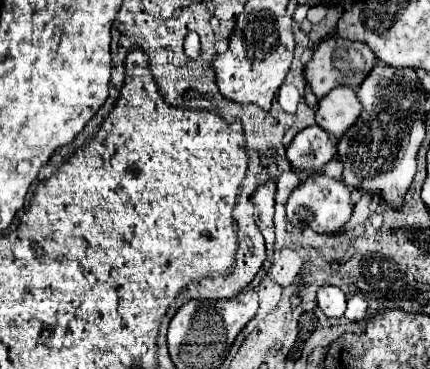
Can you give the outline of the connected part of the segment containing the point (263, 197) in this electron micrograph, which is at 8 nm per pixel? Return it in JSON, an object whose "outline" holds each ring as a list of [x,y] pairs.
{"outline":[[[267,182],[259,186],[253,194],[253,204],[255,204],[255,216],[257,216],[257,226],[267,242],[267,258],[263,262],[263,270],[271,266],[271,258],[275,252],[275,224],[273,224],[273,208],[275,208],[275,182]]]}

